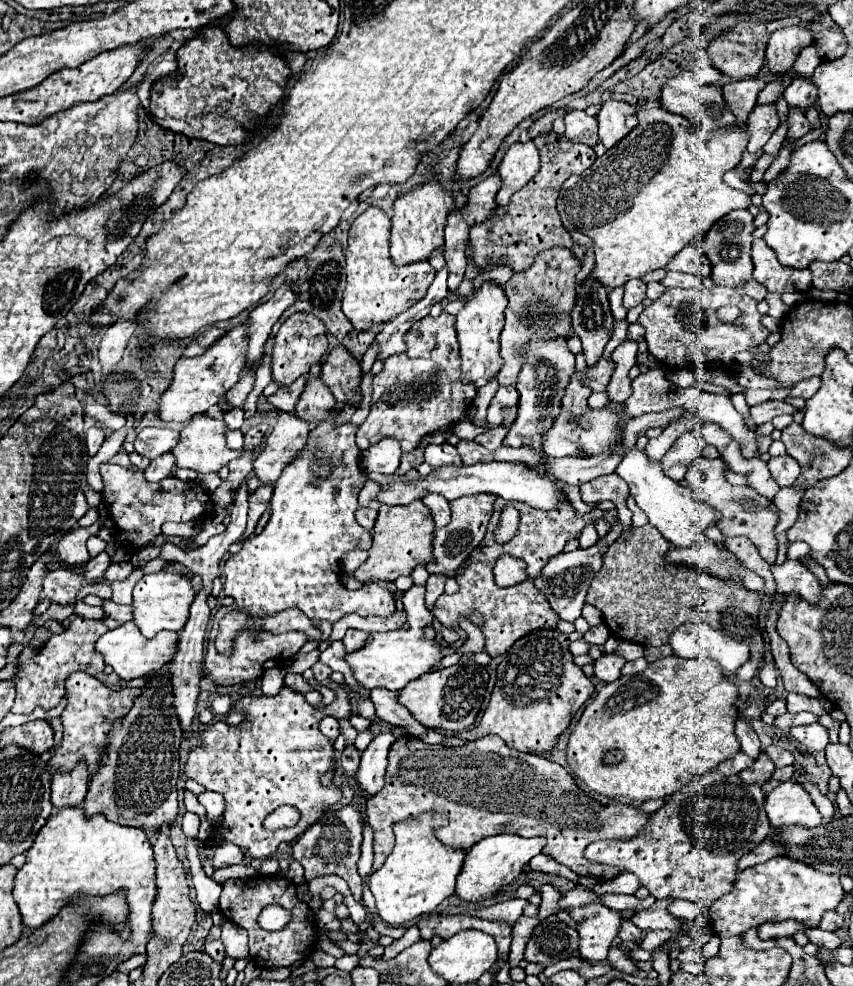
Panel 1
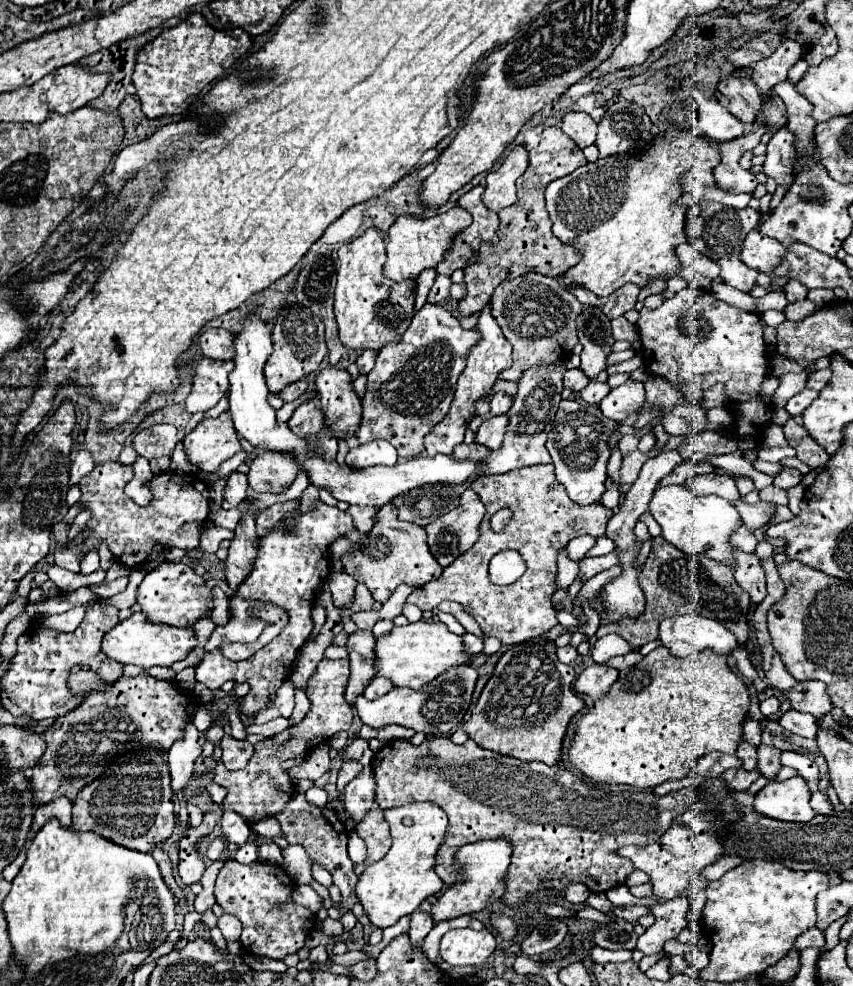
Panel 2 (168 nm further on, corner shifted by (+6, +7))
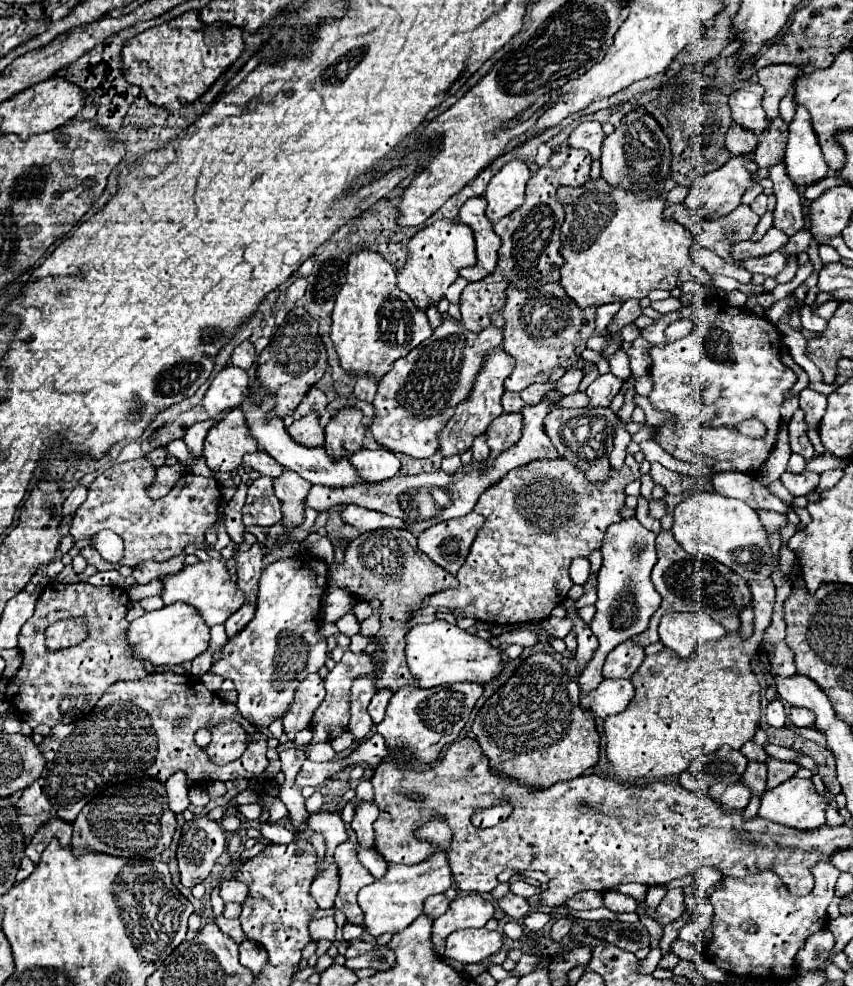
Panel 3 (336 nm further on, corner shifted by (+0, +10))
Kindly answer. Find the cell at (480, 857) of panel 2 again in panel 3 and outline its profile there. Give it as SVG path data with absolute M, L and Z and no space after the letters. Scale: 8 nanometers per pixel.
M466 894L454 900L446 914L434 920L432 948L442 958L446 938L462 928L482 928L494 915L494 906L480 894Z

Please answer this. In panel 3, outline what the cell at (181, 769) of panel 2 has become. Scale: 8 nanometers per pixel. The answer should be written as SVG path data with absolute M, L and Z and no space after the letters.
M184 772L174 774L166 782L166 792L168 792L168 808L174 814L182 814L188 808L188 804L190 804L188 788L186 788L186 782L184 782Z

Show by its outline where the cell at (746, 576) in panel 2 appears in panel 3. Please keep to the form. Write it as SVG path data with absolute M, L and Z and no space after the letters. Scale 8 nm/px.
M770 578L764 580L764 582L750 582L750 590L752 590L752 602L754 602L754 632L752 632L750 638L742 638L740 634L732 634L732 632L730 632L728 636L724 636L724 638L720 638L720 640L716 640L716 642L706 642L706 644L698 646L688 658L680 658L676 652L672 652L672 650L668 650L668 648L664 648L662 652L658 652L658 654L654 654L654 656L646 656L646 658L644 658L642 666L640 666L638 672L632 676L632 684L634 684L634 688L636 688L636 694L634 694L634 698L632 698L632 702L630 702L628 710L624 710L624 712L620 712L620 714L616 714L616 716L610 716L610 718L606 718L606 722L604 722L606 756L608 756L610 764L612 764L614 770L616 770L616 776L620 776L620 778L624 778L624 780L676 776L676 774L684 772L684 770L688 768L688 764L690 764L696 756L700 756L700 754L710 754L710 752L718 750L718 748L724 746L724 744L732 746L732 748L742 748L748 740L752 740L752 736L754 736L756 730L758 730L758 722L760 722L760 714L762 714L762 698L760 698L760 684L758 684L758 680L756 680L756 676L754 676L754 672L752 672L750 660L752 660L752 656L758 652L758 646L760 646L760 642L762 642L764 630L770 626L776 592L774 592L774 582L772 582Z

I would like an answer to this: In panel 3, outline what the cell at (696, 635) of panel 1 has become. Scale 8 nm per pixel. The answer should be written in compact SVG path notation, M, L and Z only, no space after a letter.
M672 612L664 614L658 626L660 642L674 650L680 658L688 658L690 652L704 642L718 640L728 630L708 618L706 614L692 614L692 612Z

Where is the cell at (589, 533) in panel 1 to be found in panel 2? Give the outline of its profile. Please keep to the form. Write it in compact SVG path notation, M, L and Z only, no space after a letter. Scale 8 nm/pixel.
M590 535L574 537L574 539L566 545L566 549L568 549L568 557L570 557L572 561L582 559L582 557L586 557L586 553L588 553L594 545L596 545L596 539L590 537Z

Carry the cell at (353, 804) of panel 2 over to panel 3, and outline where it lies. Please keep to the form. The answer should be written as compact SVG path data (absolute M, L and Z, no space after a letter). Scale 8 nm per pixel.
M362 802L362 806L354 814L352 828L358 834L358 844L362 848L372 848L374 846L374 820L378 818L378 808L370 802Z

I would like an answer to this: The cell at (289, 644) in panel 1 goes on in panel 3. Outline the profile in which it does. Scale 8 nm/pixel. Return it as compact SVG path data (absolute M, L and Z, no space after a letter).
M290 558L290 560L278 560L278 562L270 564L270 566L262 572L262 578L260 578L260 594L258 594L258 606L256 606L256 616L254 616L254 620L252 620L236 638L228 640L228 644L222 648L222 658L212 666L212 672L216 672L216 674L222 676L222 678L230 678L230 680L234 682L234 688L236 688L236 692L238 692L238 702L236 702L236 706L238 706L240 714L242 714L248 722L252 722L256 728L268 728L274 720L282 718L282 716L288 712L290 704L294 702L298 684L300 684L308 674L318 672L318 670L326 664L326 640L322 638L322 634L320 634L320 624L318 624L318 622L320 622L320 602L322 602L324 590L326 590L326 564L324 564L322 560L310 560L310 558L306 558L306 560L294 560L294 558Z

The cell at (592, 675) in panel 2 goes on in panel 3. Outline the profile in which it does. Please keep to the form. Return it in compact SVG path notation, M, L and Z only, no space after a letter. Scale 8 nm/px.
M602 680L600 686L580 696L580 706L590 710L594 716L606 720L612 714L620 714L628 708L634 696L634 686L630 680Z

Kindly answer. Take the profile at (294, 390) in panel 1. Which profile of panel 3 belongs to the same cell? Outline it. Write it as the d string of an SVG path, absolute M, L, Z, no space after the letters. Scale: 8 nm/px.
M314 386L314 388L310 388L310 392L306 394L306 398L300 402L300 406L296 408L294 418L296 418L296 420L298 420L298 418L304 418L304 416L310 414L310 412L316 412L318 416L322 416L324 410L326 410L326 404L328 404L326 394Z

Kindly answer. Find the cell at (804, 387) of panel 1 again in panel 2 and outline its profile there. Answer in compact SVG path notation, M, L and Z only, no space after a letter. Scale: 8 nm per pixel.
M820 369L820 371L812 373L812 375L808 375L808 383L806 383L806 387L820 391L820 389L828 383L828 379L830 379L830 369Z

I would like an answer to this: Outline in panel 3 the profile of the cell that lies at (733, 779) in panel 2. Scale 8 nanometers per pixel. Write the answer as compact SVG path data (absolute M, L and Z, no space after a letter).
M736 782L730 786L716 784L710 788L710 796L714 802L718 802L726 812L738 812L744 810L750 802L750 788L742 782Z

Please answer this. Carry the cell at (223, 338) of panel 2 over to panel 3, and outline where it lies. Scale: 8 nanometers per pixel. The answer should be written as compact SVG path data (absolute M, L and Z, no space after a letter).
M242 342L240 346L236 346L236 350L232 354L234 366L240 366L242 370L250 370L254 360L256 360L256 348L252 342Z

